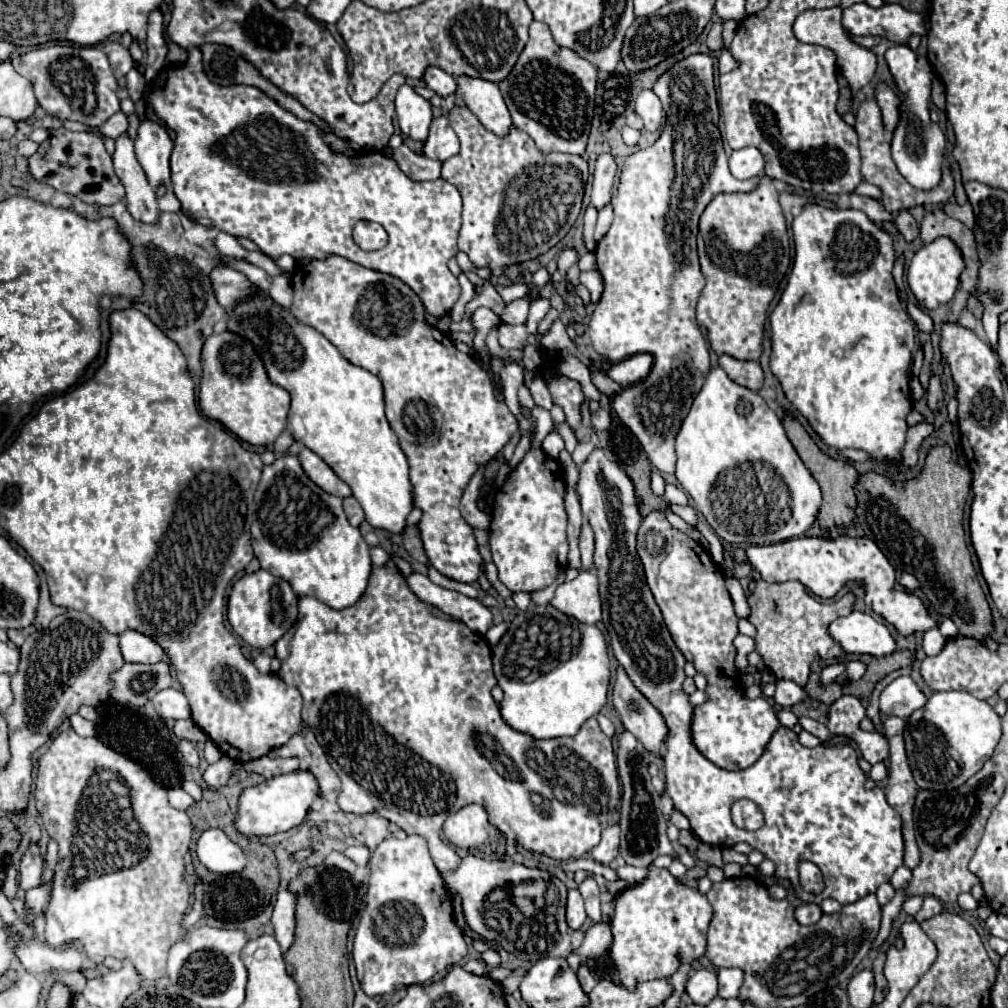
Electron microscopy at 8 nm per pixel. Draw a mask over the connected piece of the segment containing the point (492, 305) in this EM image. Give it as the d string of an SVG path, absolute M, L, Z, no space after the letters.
M484 284L484 290L480 296L475 296L465 307L463 318L468 320L472 313L480 306L485 305L490 308L495 314L501 316L506 304L500 298L500 294L494 290L492 284Z

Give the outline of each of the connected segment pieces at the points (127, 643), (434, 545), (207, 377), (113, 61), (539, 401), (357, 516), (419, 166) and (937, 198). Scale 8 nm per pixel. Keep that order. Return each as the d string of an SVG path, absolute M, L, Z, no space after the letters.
M126 630L120 634L120 650L126 662L140 662L140 664L154 664L164 656L162 646L146 634L136 630Z
M332 254L332 256L324 258L324 260L310 260L308 264L300 266L300 268L292 274L290 282L292 282L292 288L294 288L294 302L292 302L292 306L290 306L290 312L292 312L300 322L304 322L304 324L316 328L318 332L322 332L322 334L342 352L342 356L344 356L346 360L350 360L352 364L362 366L364 370L372 372L372 374L378 376L380 382L384 384L386 418L388 418L388 422L390 422L390 428L398 434L400 446L402 446L402 450L404 450L404 454L406 454L406 458L408 458L408 464L410 464L412 500L414 500L414 506L422 510L422 520L418 522L418 530L420 530L420 538L422 538L422 544L424 544L424 550L426 550L426 556L428 556L430 564L432 564L438 572L442 572L444 576L448 576L448 578L452 578L452 580L466 582L466 584L476 582L476 580L478 580L478 574L480 574L480 562L482 562L482 558L480 558L480 552L478 552L478 542L476 542L476 538L474 538L474 530L470 528L470 524L466 524L466 520L464 520L462 514L460 514L460 508L458 508L458 506L460 506L460 498L462 498L462 494L464 494L464 490L466 490L466 486L468 486L472 474L474 474L482 464L490 462L490 460L508 444L508 440L510 440L510 438L514 436L514 432L518 430L518 422L514 420L514 416L512 416L512 412L508 410L508 406L504 404L504 400L496 398L496 388L494 388L492 376L490 376L470 354L460 352L460 356L458 356L458 350L454 348L454 344L452 344L440 330L436 330L436 328L432 328L432 326L426 324L426 318L424 318L426 308L424 308L422 300L418 298L418 294L416 294L408 284L404 284L404 282L402 282L400 278L396 278L396 276L390 276L390 274L384 274L384 272L376 272L376 270L364 268L364 266L360 266L360 264L350 262L348 258L342 258L342 256Z
M232 332L212 334L202 348L202 370L198 404L206 418L222 422L240 440L254 446L272 444L284 432L290 394L268 380L252 344L246 344L246 340Z
M106 42L104 52L106 52L108 60L110 60L110 66L112 66L116 78L124 86L124 74L134 66L134 60L132 60L128 48L124 48L120 42Z
M526 370L526 380L524 380L524 384L526 384L526 386L528 386L528 390L532 392L536 406L546 408L546 410L550 410L550 408L552 408L550 392L548 392L548 388L546 388L544 380L540 378L540 374L534 374L534 372L528 372L528 370Z
M354 496L344 498L344 512L346 512L348 522L352 526L360 526L364 522L364 510L362 510L362 506L358 504L358 500Z
M406 144L388 152L388 156L398 160L398 164L402 164L402 172L406 172L408 176L414 176L414 180L436 180L436 178L440 178L442 162L414 154Z
M868 98L868 100L864 100L864 102L858 106L856 126L854 126L854 128L856 128L858 138L860 138L862 178L882 190L882 202L886 204L886 208L888 208L890 212L908 210L908 208L918 206L918 204L944 204L944 202L954 194L954 180L952 180L950 164L948 164L946 158L944 158L944 164L942 164L942 180L940 180L940 184L938 184L936 188L928 190L928 192L912 188L912 186L902 178L902 174L898 172L896 164L894 164L892 158L890 158L890 144L888 144L888 140L886 140L886 128L884 128L882 112L880 112L880 106L878 106L876 98Z

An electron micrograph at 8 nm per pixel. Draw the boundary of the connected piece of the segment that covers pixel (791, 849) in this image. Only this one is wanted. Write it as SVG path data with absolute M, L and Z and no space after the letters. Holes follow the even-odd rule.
M594 448L592 454L586 458L586 462L580 466L580 478L576 484L576 492L582 504L582 514L588 518L590 526L594 528L596 534L596 554L594 554L594 566L596 574L600 580L600 596L602 596L602 622L608 630L610 644L614 650L616 660L620 666L626 670L634 686L662 712L670 736L666 740L666 750L664 750L664 766L666 766L666 792L674 800L674 808L680 810L682 814L688 816L692 832L696 834L698 840L704 844L714 844L720 848L734 846L738 842L748 842L754 850L760 850L766 858L770 858L776 864L776 876L778 878L788 878L792 882L792 888L796 896L804 902L816 902L820 904L826 898L834 898L840 904L850 904L856 902L872 892L884 882L890 882L892 874L896 868L902 866L902 856L904 856L904 840L902 840L902 830L900 830L900 816L890 804L886 802L886 796L880 788L876 790L866 790L864 784L868 776L862 772L858 766L858 756L852 746L842 746L842 748L806 748L798 742L798 736L794 730L780 726L772 740L768 742L764 754L758 758L758 762L746 770L736 770L728 772L718 766L714 766L710 760L706 760L696 746L692 744L690 738L690 718L692 718L692 704L688 696L682 692L682 680L686 678L684 674L684 654L676 648L668 628L664 626L662 612L646 584L644 568L640 562L640 556L636 552L636 532L642 524L642 518L638 514L636 506L636 496L634 496L634 486L630 478L604 454L602 448ZM608 488L618 488L618 498L620 498L620 520L610 522L608 518L608 508L604 504L604 496ZM616 526L622 528L622 540L616 536ZM748 798L762 808L766 824L756 830L756 832L746 832L734 826L730 818L730 808L736 800ZM800 862L814 862L822 876L824 876L824 890L820 894L808 894L802 890L800 880L798 880L798 864Z

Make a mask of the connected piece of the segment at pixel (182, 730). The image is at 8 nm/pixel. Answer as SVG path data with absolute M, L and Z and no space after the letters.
M192 718L178 720L174 726L174 734L184 738L184 740L190 740L190 742L206 742L208 740L208 736L194 724Z

